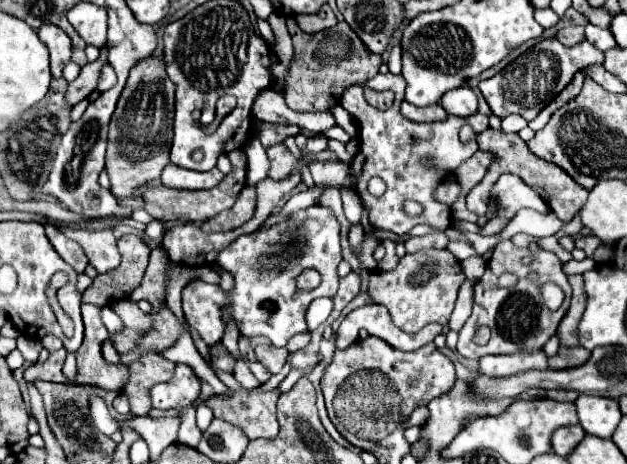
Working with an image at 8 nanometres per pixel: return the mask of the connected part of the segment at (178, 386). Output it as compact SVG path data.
M177 364L175 374L165 384L155 384L151 388L153 408L179 410L181 426L179 426L179 444L197 448L201 442L201 430L195 424L195 402L201 394L201 380L187 364Z

